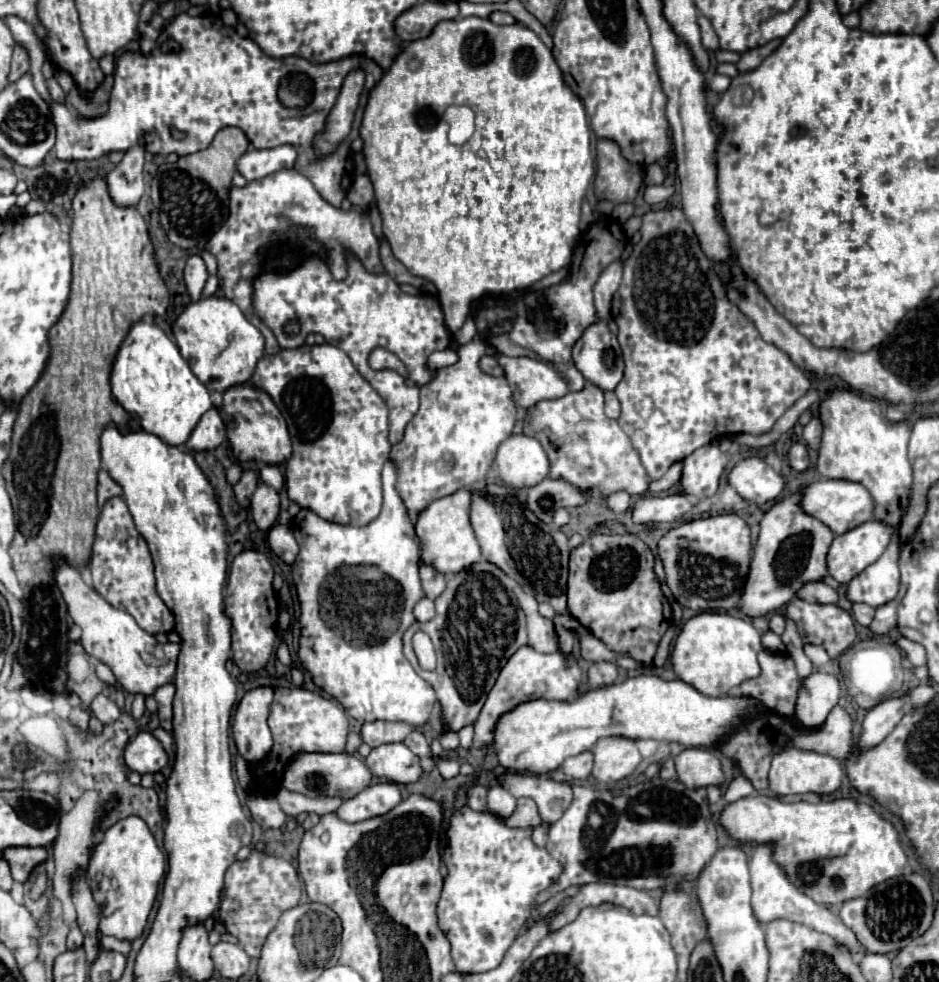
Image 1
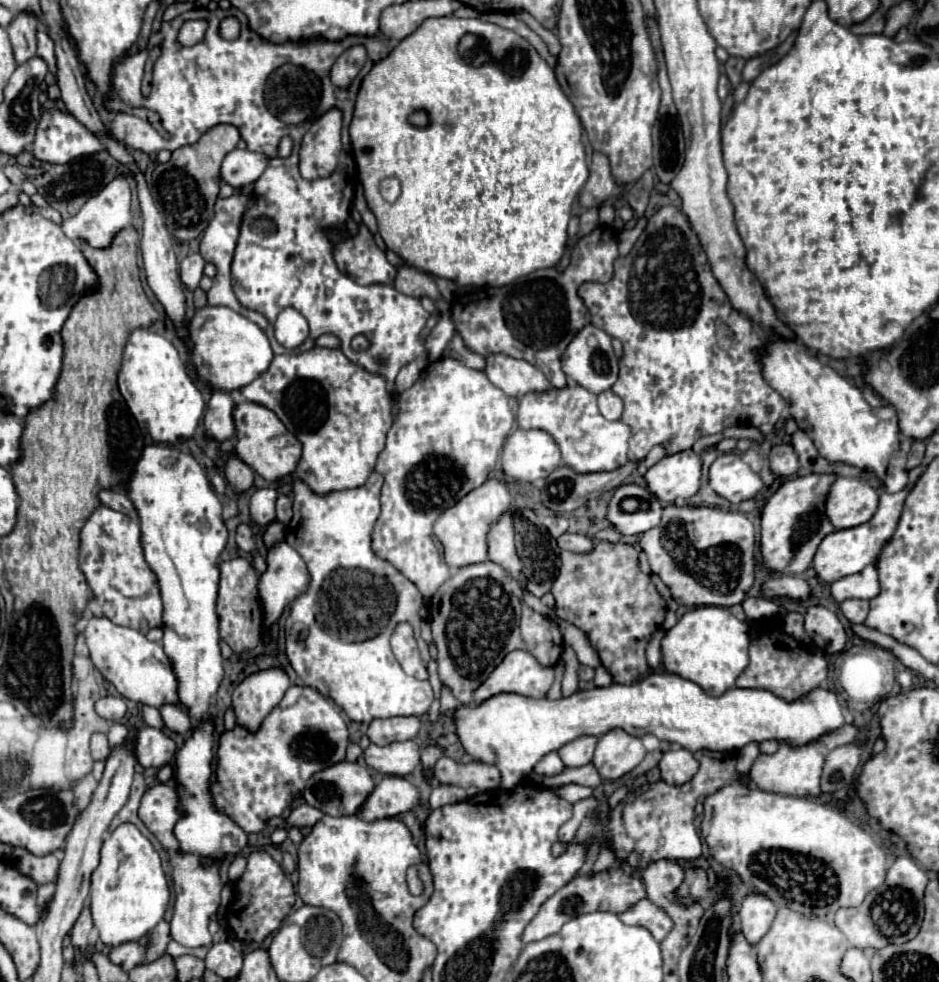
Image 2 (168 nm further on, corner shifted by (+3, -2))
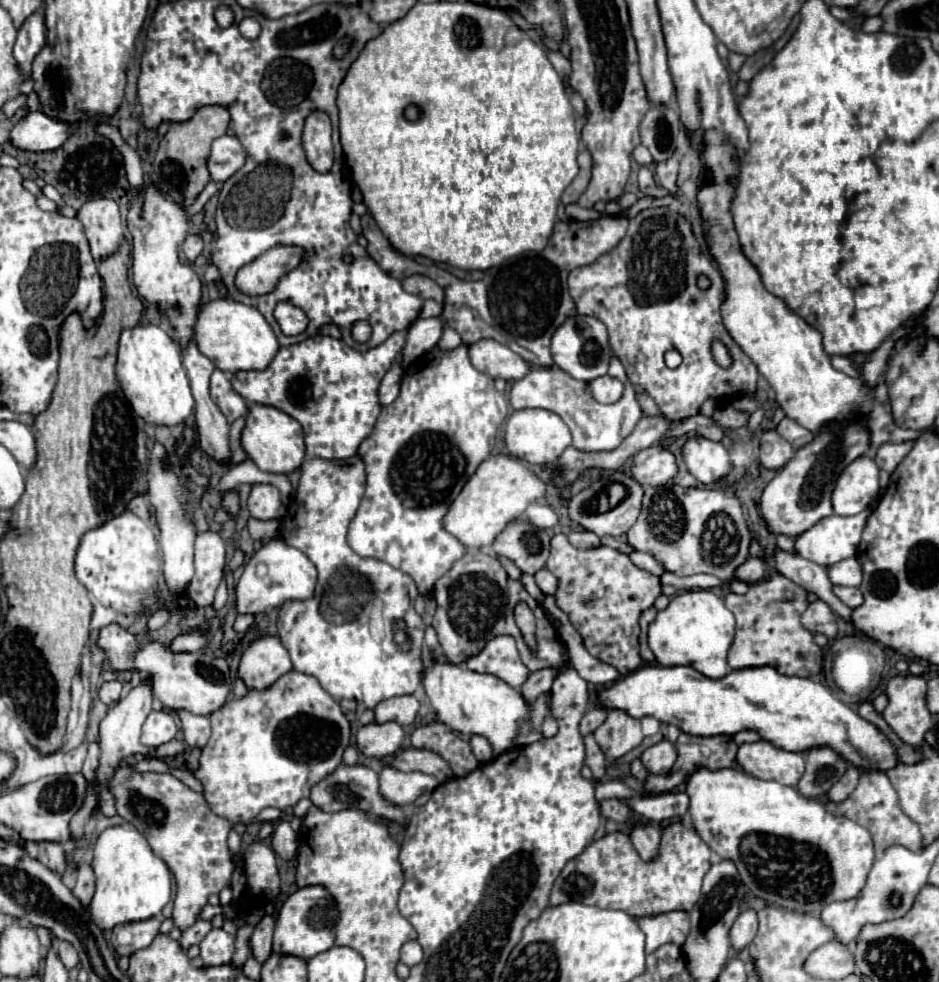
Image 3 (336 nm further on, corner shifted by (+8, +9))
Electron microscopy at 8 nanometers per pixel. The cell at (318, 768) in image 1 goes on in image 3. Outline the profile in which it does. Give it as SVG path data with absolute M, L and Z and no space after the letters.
M344 764L338 766L330 776L326 776L322 782L318 782L312 788L310 800L312 800L314 806L318 806L324 812L338 812L338 810L344 810L344 808L352 808L352 810L364 810L364 812L370 812L374 816L392 820L396 824L406 824L406 820L408 820L400 806L388 802L380 794L378 774L372 768L366 768L366 766L360 766L360 764L356 764L356 766L344 766Z

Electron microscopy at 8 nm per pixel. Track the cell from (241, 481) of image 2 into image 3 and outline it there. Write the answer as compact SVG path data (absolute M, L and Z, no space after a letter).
M242 416L230 426L230 450L232 450L232 460L230 462L232 462L232 466L246 460L246 450L240 444L240 432L244 428L244 422L246 422L246 418Z

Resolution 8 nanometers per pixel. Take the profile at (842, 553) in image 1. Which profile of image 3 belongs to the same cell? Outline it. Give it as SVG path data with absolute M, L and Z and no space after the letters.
M864 510L860 514L854 514L854 516L828 516L828 518L822 518L820 522L816 522L812 528L808 528L806 532L798 534L794 538L794 548L796 548L796 554L800 554L802 558L808 558L820 566L832 566L844 558L852 558L856 554L856 546L860 542L860 534L866 526L866 520L870 516L870 510Z

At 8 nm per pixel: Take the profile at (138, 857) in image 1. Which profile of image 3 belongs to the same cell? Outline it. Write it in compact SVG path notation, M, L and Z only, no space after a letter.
M124 824L104 830L94 846L92 868L96 874L96 894L90 902L90 914L100 930L112 930L118 924L154 918L170 902L170 870L166 862L152 852L144 834L134 826Z

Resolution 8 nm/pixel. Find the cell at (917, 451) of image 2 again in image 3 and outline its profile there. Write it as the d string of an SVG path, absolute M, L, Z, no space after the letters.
M902 442L902 444L882 444L874 456L876 456L876 464L886 470L888 474L894 472L894 468L900 464L900 460L910 452L910 448L914 446L914 442Z

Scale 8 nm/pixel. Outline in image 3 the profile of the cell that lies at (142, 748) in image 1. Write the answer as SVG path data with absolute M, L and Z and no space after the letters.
M152 710L142 726L142 744L154 746L154 748L162 746L162 744L170 742L176 736L176 732L178 732L176 722L168 712Z

